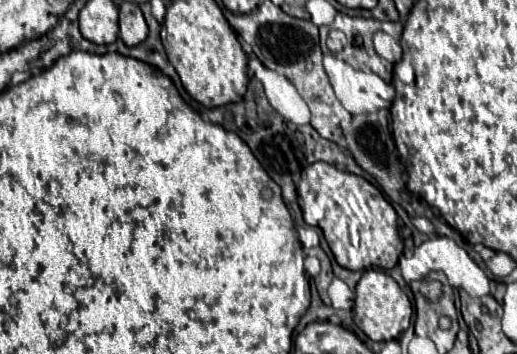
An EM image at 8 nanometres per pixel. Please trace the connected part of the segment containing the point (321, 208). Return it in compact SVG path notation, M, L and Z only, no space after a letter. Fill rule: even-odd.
M314 162L304 168L299 183L296 186L298 204L302 210L303 219L310 226L318 226L336 258L336 262L348 270L366 270L369 268L382 268L390 270L400 254L402 254L402 238L398 234L398 214L388 200L380 194L376 186L372 186L362 176L338 170L326 162Z

